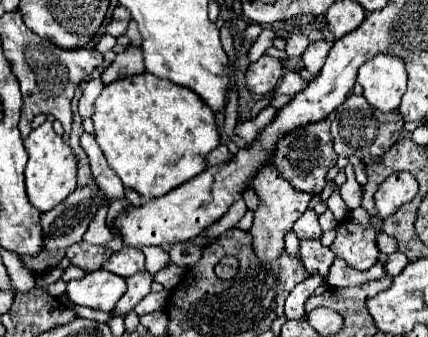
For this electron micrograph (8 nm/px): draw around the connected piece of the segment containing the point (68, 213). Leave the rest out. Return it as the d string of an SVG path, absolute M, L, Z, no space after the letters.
M79 152L79 172L77 172L77 188L73 194L69 194L59 206L55 206L49 212L41 214L41 228L43 228L43 250L39 254L33 256L21 256L21 262L25 268L29 268L35 276L41 276L47 268L57 266L59 260L65 256L65 248L71 246L71 242L81 242L83 234L87 232L87 226L91 222L91 218L95 216L99 204L101 204L101 196L103 192L97 188L91 170L89 170L89 162L85 152Z

